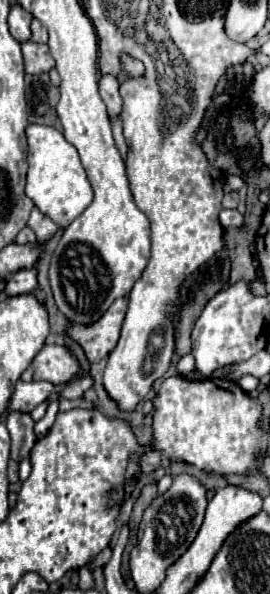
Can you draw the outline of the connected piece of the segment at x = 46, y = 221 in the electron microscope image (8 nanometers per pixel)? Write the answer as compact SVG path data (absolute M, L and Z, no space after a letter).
M38 208L32 210L32 214L30 214L30 218L28 218L28 226L36 232L36 238L38 238L40 242L50 240L50 238L58 232L58 226L56 226L48 216L44 216Z

